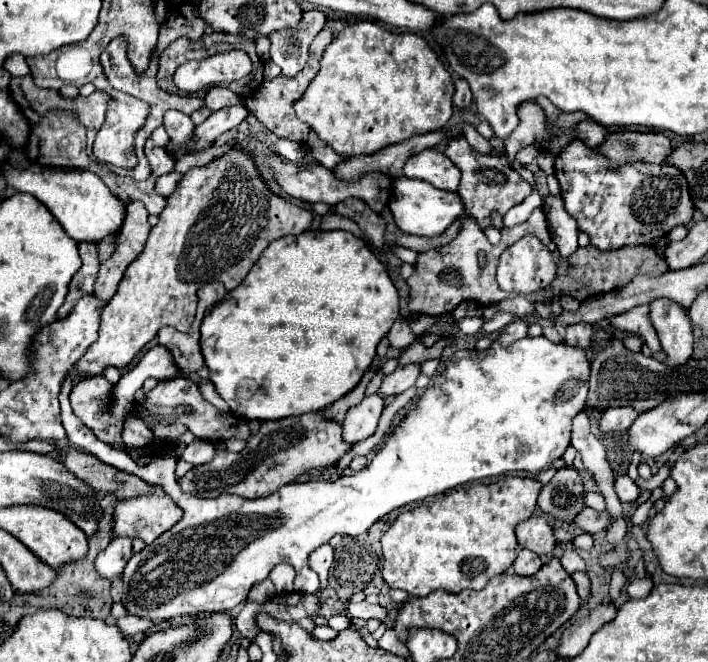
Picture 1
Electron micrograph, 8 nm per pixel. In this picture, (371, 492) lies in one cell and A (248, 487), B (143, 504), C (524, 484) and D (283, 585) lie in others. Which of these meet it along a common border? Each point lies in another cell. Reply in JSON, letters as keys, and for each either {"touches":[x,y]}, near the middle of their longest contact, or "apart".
{"A":{"touches":[233,494]},"B":{"touches":[172,525]},"C":{"touches":[455,488]},"D":{"touches":[289,565]}}

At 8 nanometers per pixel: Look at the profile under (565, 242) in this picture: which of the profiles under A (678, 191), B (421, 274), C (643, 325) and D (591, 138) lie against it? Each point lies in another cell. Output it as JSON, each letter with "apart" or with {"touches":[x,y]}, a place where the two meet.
{"A":{"touches":[569,213]},"B":{"touches":[549,230]},"C":"apart","D":"apart"}

